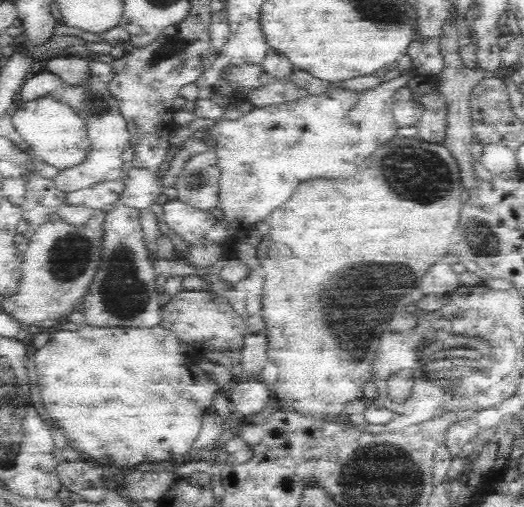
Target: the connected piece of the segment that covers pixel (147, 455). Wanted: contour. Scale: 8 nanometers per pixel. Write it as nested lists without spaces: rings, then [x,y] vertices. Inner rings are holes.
[[[155,325],[149,328],[125,328],[116,326],[96,327],[96,326],[83,326],[75,332],[69,332],[69,330],[58,330],[52,332],[47,340],[45,346],[37,348],[35,352],[35,374],[37,374],[37,386],[41,390],[41,402],[43,402],[43,408],[47,410],[47,414],[51,418],[55,418],[59,422],[59,428],[63,430],[63,434],[67,436],[71,448],[77,448],[81,452],[85,452],[87,456],[95,458],[99,464],[107,467],[107,464],[113,464],[113,469],[129,468],[129,466],[135,466],[135,464],[143,464],[143,462],[159,462],[159,460],[165,460],[169,458],[171,452],[177,452],[175,456],[179,458],[173,458],[168,460],[170,462],[185,459],[188,456],[187,450],[189,446],[192,446],[196,436],[201,429],[201,420],[203,415],[211,408],[213,398],[222,391],[219,384],[215,383],[214,379],[208,376],[203,371],[196,373],[191,371],[187,364],[187,358],[185,354],[181,352],[181,341],[178,336],[171,331],[171,329],[163,327],[163,325]]]

